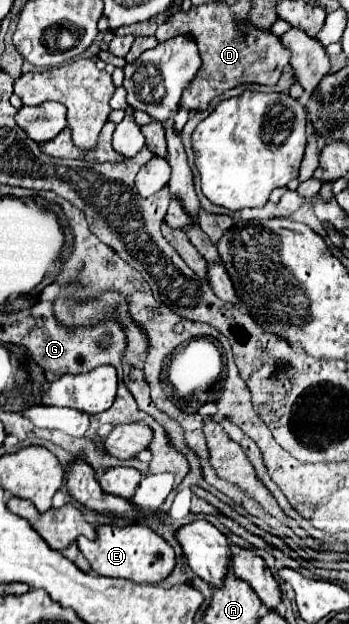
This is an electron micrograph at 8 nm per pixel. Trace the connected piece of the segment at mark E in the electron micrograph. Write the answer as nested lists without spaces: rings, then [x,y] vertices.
[[[101,525],[97,527],[97,539],[89,541],[85,537],[77,539],[77,545],[85,559],[91,563],[93,573],[103,577],[119,577],[133,583],[145,583],[155,585],[171,575],[175,567],[175,553],[173,547],[159,537],[155,531],[151,531],[147,525]]]

